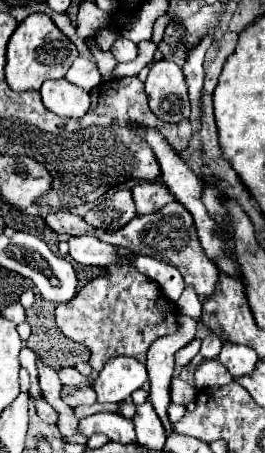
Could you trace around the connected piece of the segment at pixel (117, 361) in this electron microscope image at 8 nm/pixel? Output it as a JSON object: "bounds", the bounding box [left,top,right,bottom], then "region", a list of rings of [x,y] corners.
{"bounds":[94,355,148,403],"region":[[[118,355],[104,365],[104,369],[100,371],[94,383],[94,391],[100,403],[106,403],[106,401],[120,403],[134,389],[140,389],[146,381],[148,381],[148,371],[142,363],[126,355]]]}

